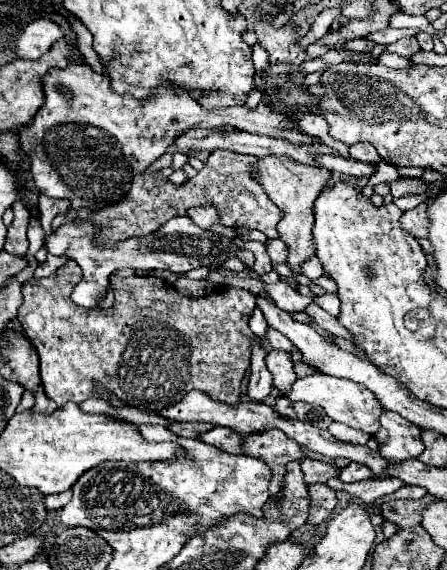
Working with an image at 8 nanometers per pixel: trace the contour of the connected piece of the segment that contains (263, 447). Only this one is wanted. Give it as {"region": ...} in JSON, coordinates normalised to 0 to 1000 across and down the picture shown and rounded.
{"region":[[[597,754],[597,761],[548,761],[539,786],[548,796],[588,807],[606,821],[609,837],[600,854],[606,877],[624,874],[642,811],[682,804],[682,796],[669,793],[669,779],[651,775],[651,768],[642,768],[629,754]]]}

